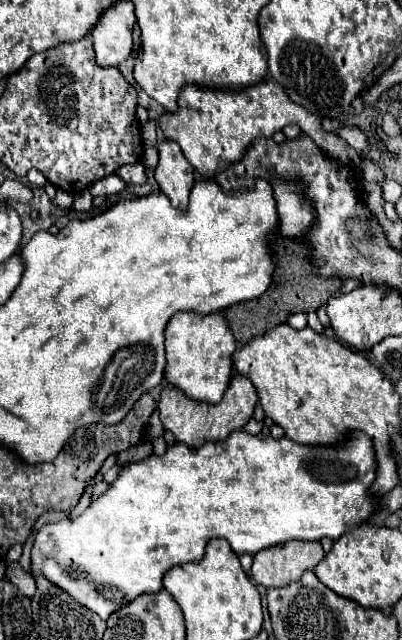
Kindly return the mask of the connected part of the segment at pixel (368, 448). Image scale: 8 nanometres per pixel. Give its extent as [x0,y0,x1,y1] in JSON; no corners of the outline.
[31,430,375,620]

